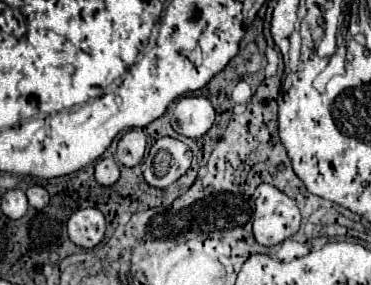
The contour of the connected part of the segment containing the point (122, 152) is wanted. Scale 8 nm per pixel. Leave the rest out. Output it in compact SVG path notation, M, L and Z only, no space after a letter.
M130 129L124 133L124 137L118 143L116 159L124 167L136 167L146 151L146 135L142 129Z

